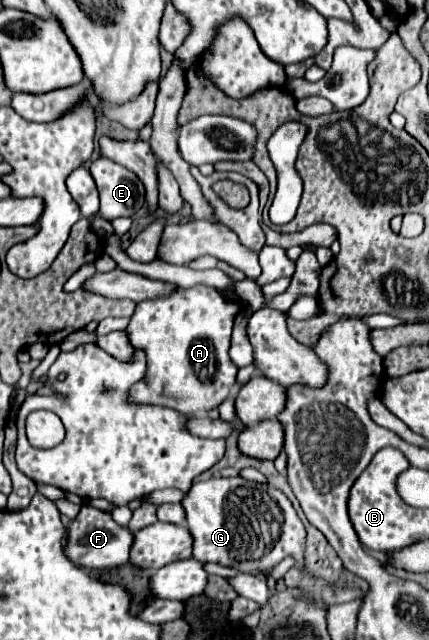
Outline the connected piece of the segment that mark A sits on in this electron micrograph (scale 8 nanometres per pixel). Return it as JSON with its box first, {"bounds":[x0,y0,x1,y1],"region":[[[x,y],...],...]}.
{"bounds":[126,286,240,414],"region":[[[208,286],[180,288],[180,294],[172,294],[172,298],[140,302],[132,314],[126,332],[134,348],[144,348],[148,366],[144,378],[132,386],[130,390],[132,398],[144,404],[168,406],[184,414],[206,414],[208,410],[218,408],[234,388],[234,378],[238,372],[238,368],[232,364],[228,356],[232,324],[238,312],[240,312],[240,302],[226,300],[216,288]]]}

